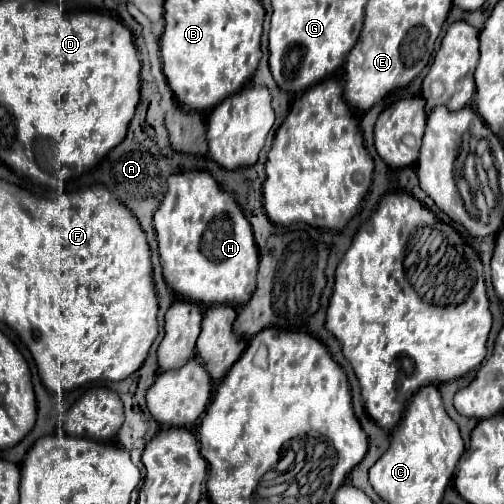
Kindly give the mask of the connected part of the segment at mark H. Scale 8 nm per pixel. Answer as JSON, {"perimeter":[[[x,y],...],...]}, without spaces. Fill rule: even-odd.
{"perimeter":[[[190,169],[172,175],[168,179],[168,193],[164,197],[164,203],[160,203],[156,215],[154,215],[154,227],[156,227],[156,239],[162,259],[162,271],[166,283],[184,299],[200,301],[208,305],[218,303],[232,303],[232,305],[244,305],[252,297],[256,289],[256,271],[258,271],[258,259],[260,251],[252,235],[252,227],[242,213],[242,207],[238,205],[232,191],[226,191],[208,171]]]}

